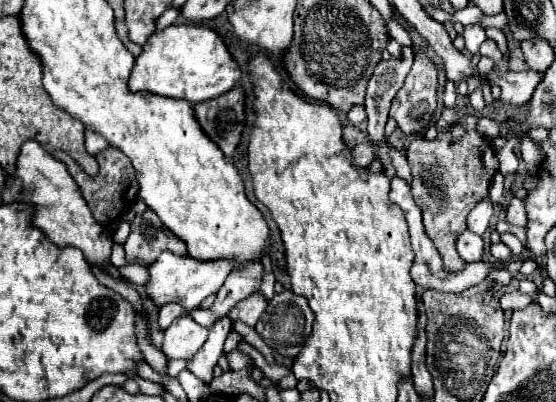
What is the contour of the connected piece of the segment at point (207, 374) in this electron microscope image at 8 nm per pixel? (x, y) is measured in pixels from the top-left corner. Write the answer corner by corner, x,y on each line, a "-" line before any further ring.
230,318
218,320
210,328
210,336
206,344
202,346
202,350
198,350
198,354
194,354
194,358
190,358
186,364
186,370
190,370
204,384
210,384
214,378
214,366
218,364
218,358
222,356
222,346
230,328
232,328

